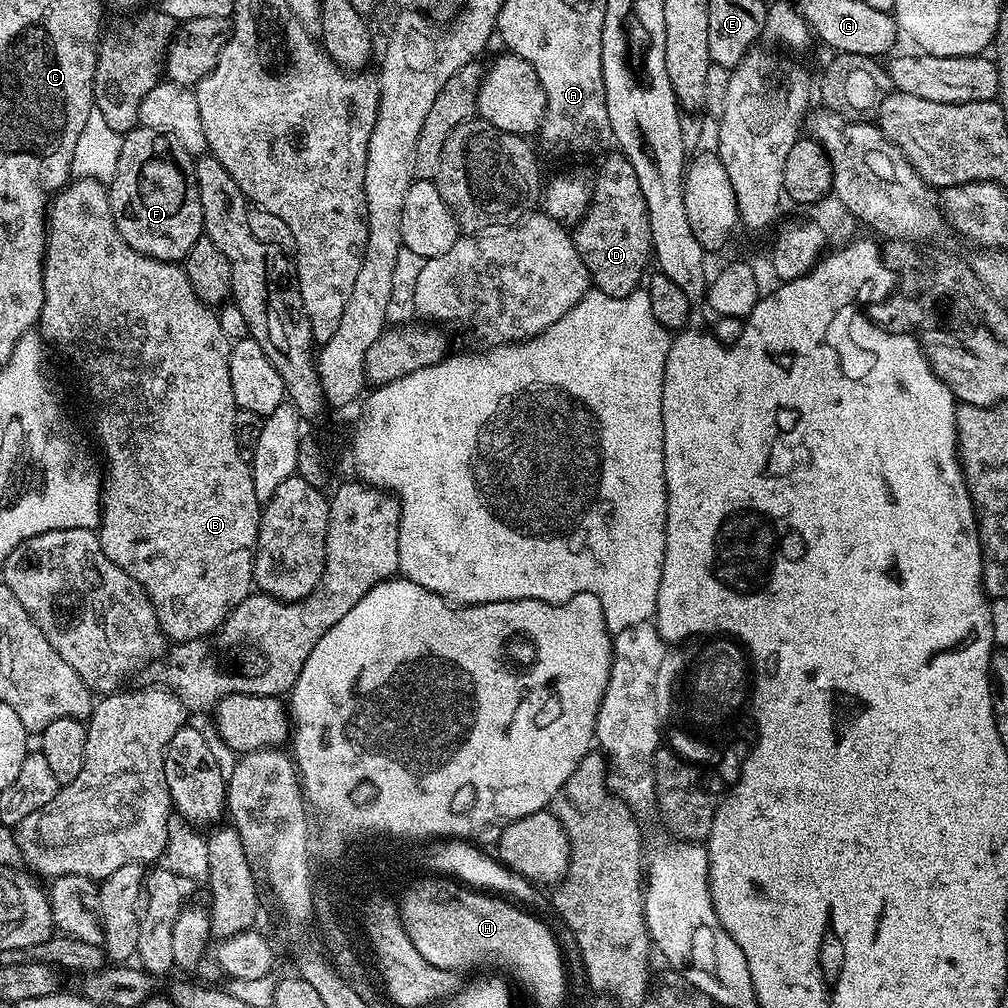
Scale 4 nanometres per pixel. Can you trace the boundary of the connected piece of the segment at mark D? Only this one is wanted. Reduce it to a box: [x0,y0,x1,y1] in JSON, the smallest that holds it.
[574,155,652,296]

